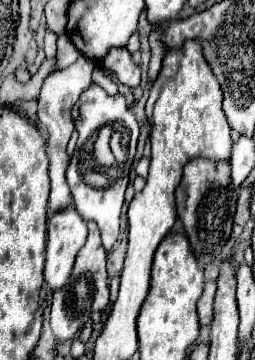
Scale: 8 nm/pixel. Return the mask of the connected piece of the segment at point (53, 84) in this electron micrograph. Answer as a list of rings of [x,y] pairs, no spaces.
[[[79,57],[73,65],[69,65],[67,69],[61,71],[53,71],[43,87],[41,87],[41,95],[39,95],[39,123],[43,123],[45,131],[47,131],[47,157],[49,157],[49,177],[51,177],[51,197],[49,197],[49,215],[55,213],[55,209],[65,209],[67,205],[71,205],[71,193],[69,193],[69,185],[65,181],[65,171],[67,171],[67,163],[69,157],[65,153],[65,147],[71,139],[73,133],[73,117],[71,117],[71,109],[77,103],[79,95],[91,85],[91,71],[93,71],[93,61]]]

